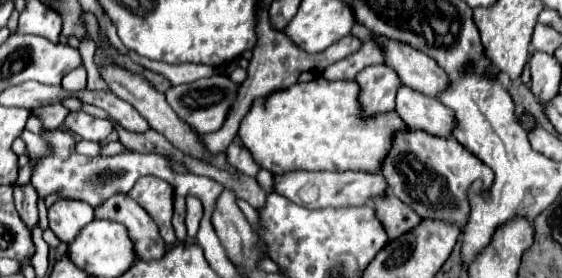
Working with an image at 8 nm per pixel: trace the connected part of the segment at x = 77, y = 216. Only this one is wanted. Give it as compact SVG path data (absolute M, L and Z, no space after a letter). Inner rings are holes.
M58 200L48 210L50 230L60 238L60 242L70 244L78 232L94 220L94 208L84 202L72 202L72 200Z

